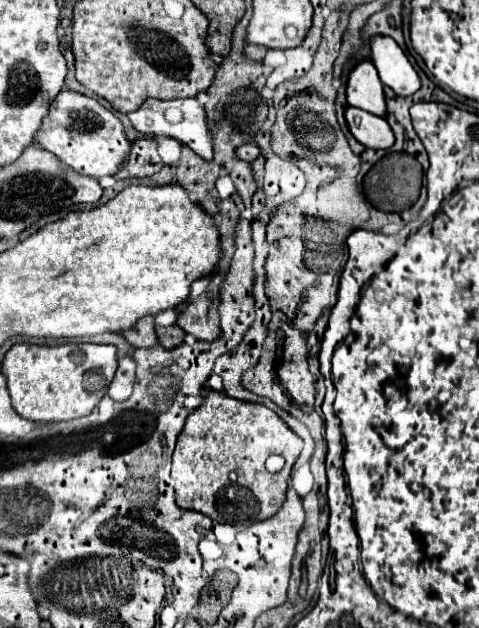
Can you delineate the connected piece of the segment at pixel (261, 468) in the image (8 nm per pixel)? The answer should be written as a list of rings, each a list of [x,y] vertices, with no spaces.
[[[211,390],[203,404],[187,416],[185,428],[177,438],[171,478],[175,480],[177,506],[203,512],[211,520],[227,524],[255,524],[273,516],[285,500],[287,480],[295,464],[303,440],[267,406],[231,398],[223,392]]]

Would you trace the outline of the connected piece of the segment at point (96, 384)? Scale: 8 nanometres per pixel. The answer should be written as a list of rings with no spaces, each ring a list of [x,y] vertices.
[[[15,344],[5,354],[1,366],[13,408],[23,418],[45,424],[89,416],[113,380],[117,370],[115,352],[115,346],[109,344]]]

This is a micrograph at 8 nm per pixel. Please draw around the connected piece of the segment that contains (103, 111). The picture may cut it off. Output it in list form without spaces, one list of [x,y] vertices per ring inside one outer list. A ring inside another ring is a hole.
[[[61,90],[57,94],[49,106],[49,114],[43,118],[43,124],[35,134],[35,142],[53,152],[81,176],[91,178],[113,176],[129,156],[129,140],[125,138],[121,120],[97,100],[73,90]]]

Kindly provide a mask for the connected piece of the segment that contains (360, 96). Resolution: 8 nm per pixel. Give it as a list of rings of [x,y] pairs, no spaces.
[[[369,58],[361,60],[347,78],[347,102],[375,116],[385,116],[385,94]]]

